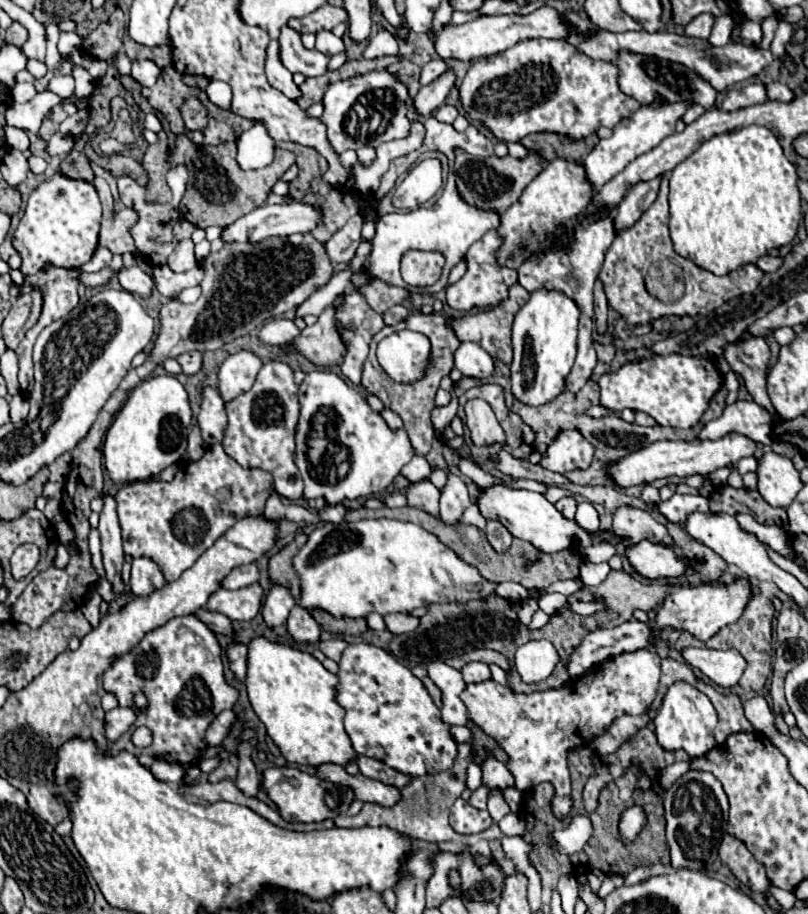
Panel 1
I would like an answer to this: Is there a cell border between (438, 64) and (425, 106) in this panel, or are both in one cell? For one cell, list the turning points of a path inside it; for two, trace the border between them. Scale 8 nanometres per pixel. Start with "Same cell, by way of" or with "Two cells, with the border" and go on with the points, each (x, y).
Two cells, with the border (422, 86), (428, 85), (429, 83), (431, 83), (431, 81), (437, 80), (437, 77), (440, 77), (448, 69), (448, 67)

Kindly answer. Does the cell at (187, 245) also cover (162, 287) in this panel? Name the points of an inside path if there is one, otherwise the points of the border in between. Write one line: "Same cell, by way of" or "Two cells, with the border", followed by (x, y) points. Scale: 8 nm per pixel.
Two cells, with the border (166, 264), (169, 265), (169, 267), (173, 271), (175, 271), (175, 273), (187, 272), (189, 270), (194, 269), (199, 264)

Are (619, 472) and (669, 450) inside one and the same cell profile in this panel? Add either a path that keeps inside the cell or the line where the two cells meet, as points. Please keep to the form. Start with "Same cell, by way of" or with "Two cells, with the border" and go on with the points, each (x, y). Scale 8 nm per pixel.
Same cell, by way of (655, 450)

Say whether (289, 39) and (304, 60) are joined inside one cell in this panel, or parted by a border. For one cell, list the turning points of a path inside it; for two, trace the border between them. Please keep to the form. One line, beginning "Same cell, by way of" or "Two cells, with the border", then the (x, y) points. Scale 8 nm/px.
Same cell, by way of (296, 42)

